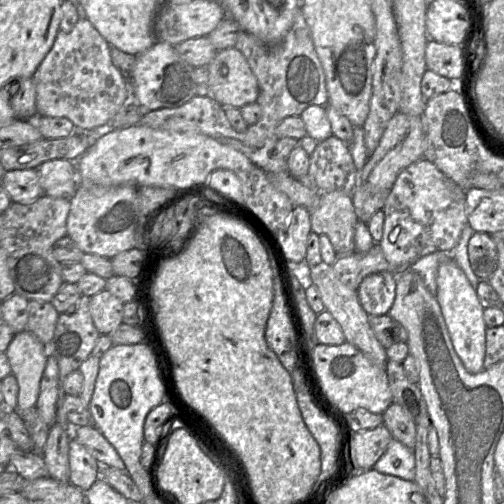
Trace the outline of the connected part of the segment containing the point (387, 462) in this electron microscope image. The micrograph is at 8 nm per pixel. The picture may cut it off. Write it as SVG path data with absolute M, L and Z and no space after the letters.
M392 439L385 453L374 464L375 471L398 477L406 481L413 481L415 477L414 450Z

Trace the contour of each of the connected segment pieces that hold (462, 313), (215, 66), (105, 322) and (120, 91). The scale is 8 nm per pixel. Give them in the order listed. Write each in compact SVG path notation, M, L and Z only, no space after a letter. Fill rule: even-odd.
M446 258L438 268L437 293L435 296L441 307L456 354L469 373L480 372L484 369L483 362L486 350L487 326L483 318L484 308L475 288L471 285L462 269L451 258Z
M236 47L218 50L207 69L209 95L222 107L240 109L257 101L258 81Z
M105 289L90 297L90 314L100 334L109 334L123 323L123 305L123 302Z
M87 18L79 19L68 32L59 31L52 48L32 76L36 91L36 110L40 116L69 119L76 130L106 129L109 121L131 96L129 79L114 66L110 45Z

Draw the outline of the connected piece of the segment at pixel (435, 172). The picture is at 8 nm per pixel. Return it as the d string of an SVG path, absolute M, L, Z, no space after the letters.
M425 158L412 163L399 173L383 211L383 236L378 244L389 263L390 272L395 275L409 270L414 262L425 255L436 251L450 252L457 245L462 230L468 223L466 191Z

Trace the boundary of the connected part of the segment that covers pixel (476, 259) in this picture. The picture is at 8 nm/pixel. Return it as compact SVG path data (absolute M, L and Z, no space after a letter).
M474 232L468 242L468 258L475 275L488 280L498 264L498 250L490 234Z

